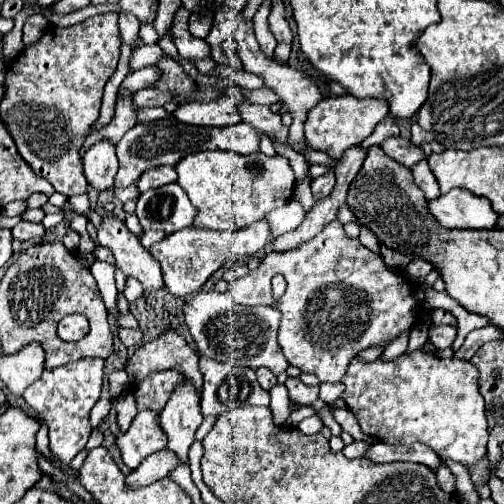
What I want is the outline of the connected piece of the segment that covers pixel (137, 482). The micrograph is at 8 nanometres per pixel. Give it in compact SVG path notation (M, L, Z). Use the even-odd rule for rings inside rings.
M161 450L161 452L153 452L149 454L149 458L145 458L145 462L141 462L139 470L131 472L125 476L125 486L137 490L143 486L149 486L165 476L169 476L169 470L179 464L177 456L171 454L169 450Z

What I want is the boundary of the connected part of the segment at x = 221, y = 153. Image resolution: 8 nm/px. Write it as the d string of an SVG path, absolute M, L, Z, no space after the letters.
M227 150L197 152L181 158L175 170L179 176L177 184L185 190L191 204L197 208L193 226L211 230L231 232L261 220L273 208L287 204L295 184L295 174L285 158L269 158L261 152L251 156L235 156Z

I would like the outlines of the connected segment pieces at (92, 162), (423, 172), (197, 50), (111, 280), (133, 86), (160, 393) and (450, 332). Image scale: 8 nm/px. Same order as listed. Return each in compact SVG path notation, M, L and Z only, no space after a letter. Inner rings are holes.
M109 142L93 144L83 156L83 174L97 192L111 188L117 174L115 146Z
M421 160L419 166L413 166L413 168L411 168L411 172L413 172L413 176L415 176L417 186L425 192L427 200L439 198L439 186L437 186L437 180L433 178L433 172L429 170L427 160Z
M179 8L173 16L173 24L169 28L171 40L175 42L179 54L187 60L199 60L199 58L207 58L211 54L211 48L205 40L195 38L189 28L187 28L187 20L189 20L189 10L187 8Z
M97 260L91 266L91 274L97 280L103 304L107 308L115 308L115 296L117 296L117 288L115 288L115 266Z
M147 66L147 68L135 70L135 72L127 74L127 78L123 80L123 84L119 88L119 96L137 92L143 88L151 88L151 86L155 86L155 82L159 82L159 78L161 78L161 70L157 66Z
M159 370L133 386L137 410L153 410L157 416L165 408L171 392L181 384L183 374L177 370Z
M429 326L429 342L439 350L445 350L453 344L457 336L457 326Z

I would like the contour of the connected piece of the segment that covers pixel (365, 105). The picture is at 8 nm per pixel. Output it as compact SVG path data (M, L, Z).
M351 94L325 98L307 112L305 142L307 142L307 146L311 150L321 150L327 156L331 156L333 160L339 160L341 154L349 146L355 146L355 144L363 142L387 114L389 114L389 104L385 100L381 100L381 98L359 100L359 98L351 96Z

